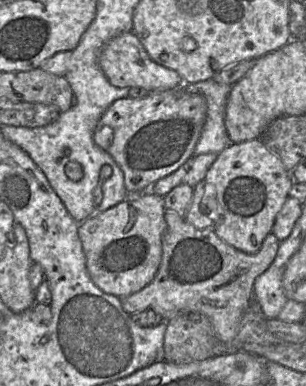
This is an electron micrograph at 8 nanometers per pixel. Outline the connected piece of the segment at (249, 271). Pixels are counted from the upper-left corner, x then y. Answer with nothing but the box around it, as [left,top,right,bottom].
[121,209,280,347]

